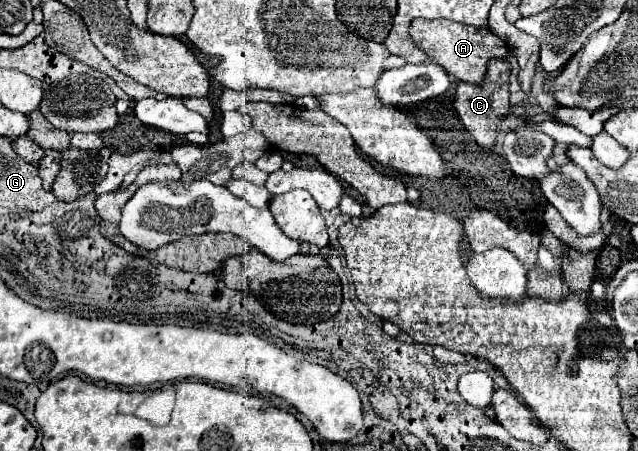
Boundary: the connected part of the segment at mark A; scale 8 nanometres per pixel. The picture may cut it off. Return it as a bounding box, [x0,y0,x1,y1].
[408,19,510,85]

